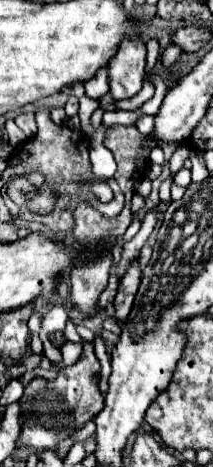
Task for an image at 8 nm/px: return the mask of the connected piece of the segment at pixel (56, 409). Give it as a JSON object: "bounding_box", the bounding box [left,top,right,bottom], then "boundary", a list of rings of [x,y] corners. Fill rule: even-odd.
{"bounding_box":[18,342,104,450],"boundary":[[[84,342],[78,362],[60,368],[56,380],[46,380],[38,376],[28,386],[24,386],[24,396],[20,398],[18,404],[30,406],[26,410],[22,408],[22,432],[20,432],[22,444],[34,444],[36,450],[56,450],[58,442],[62,442],[68,436],[74,436],[78,430],[84,428],[84,424],[90,418],[94,418],[104,408],[104,398],[98,390],[98,384],[92,380],[96,374],[94,360],[96,372],[100,372],[100,364],[94,354],[94,344]]]}

